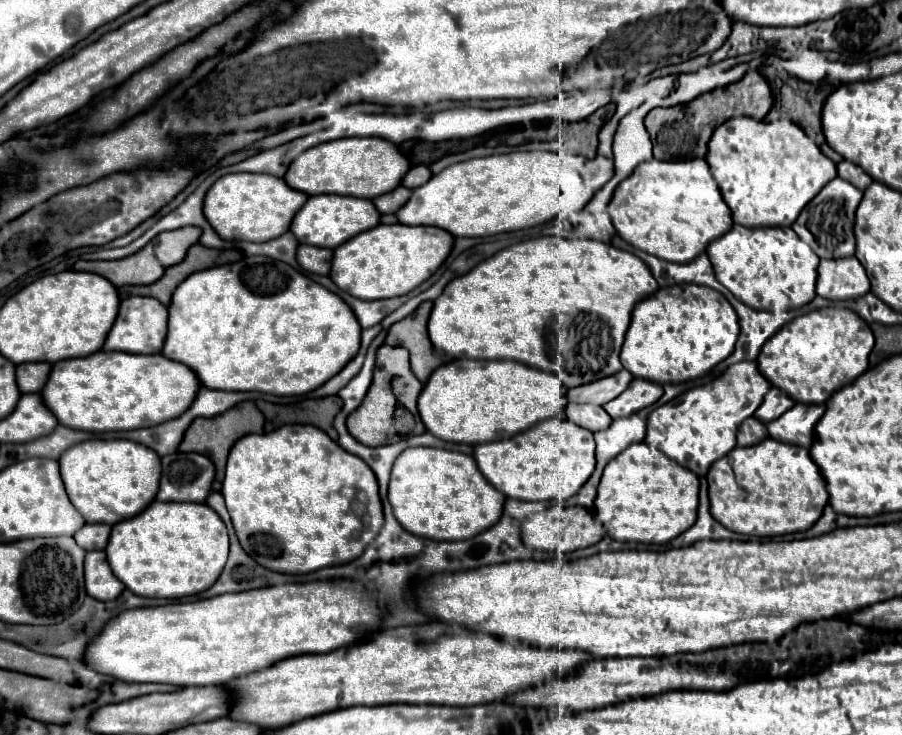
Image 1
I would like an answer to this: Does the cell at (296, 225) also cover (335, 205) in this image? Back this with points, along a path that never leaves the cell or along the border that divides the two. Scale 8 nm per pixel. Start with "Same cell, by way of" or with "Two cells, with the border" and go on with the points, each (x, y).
Same cell, by way of (311, 205)

